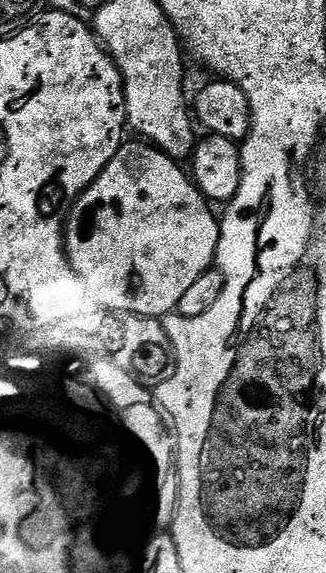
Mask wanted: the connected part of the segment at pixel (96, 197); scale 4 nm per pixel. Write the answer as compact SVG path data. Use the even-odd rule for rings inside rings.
M147 141L136 142L140 143L125 142L124 146L118 149L118 153L110 161L110 165L106 165L106 169L102 169L102 173L98 178L72 204L70 214L66 219L66 247L71 258L82 268L82 274L88 282L88 290L93 300L101 299L104 302L101 304L108 309L133 311L139 315L163 317L179 308L186 289L190 289L190 285L194 285L194 281L198 281L198 277L202 277L202 273L209 271L216 263L216 250L220 240L220 219L218 215L212 212L214 210L213 204L205 199L191 174L185 168L183 171L180 168L183 166L177 160L172 159L159 147Z

